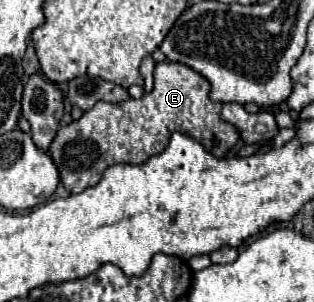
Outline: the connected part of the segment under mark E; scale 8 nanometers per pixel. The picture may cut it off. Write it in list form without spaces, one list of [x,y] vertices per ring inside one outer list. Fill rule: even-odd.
[[[172,61],[158,63],[154,69],[154,89],[150,93],[120,103],[98,101],[78,121],[58,131],[48,151],[60,171],[62,185],[70,193],[80,193],[96,185],[110,165],[144,163],[168,147],[174,131],[198,139],[214,157],[224,157],[238,143],[240,135],[234,125],[220,119],[222,103],[210,101],[208,93],[210,83],[194,69]]]

